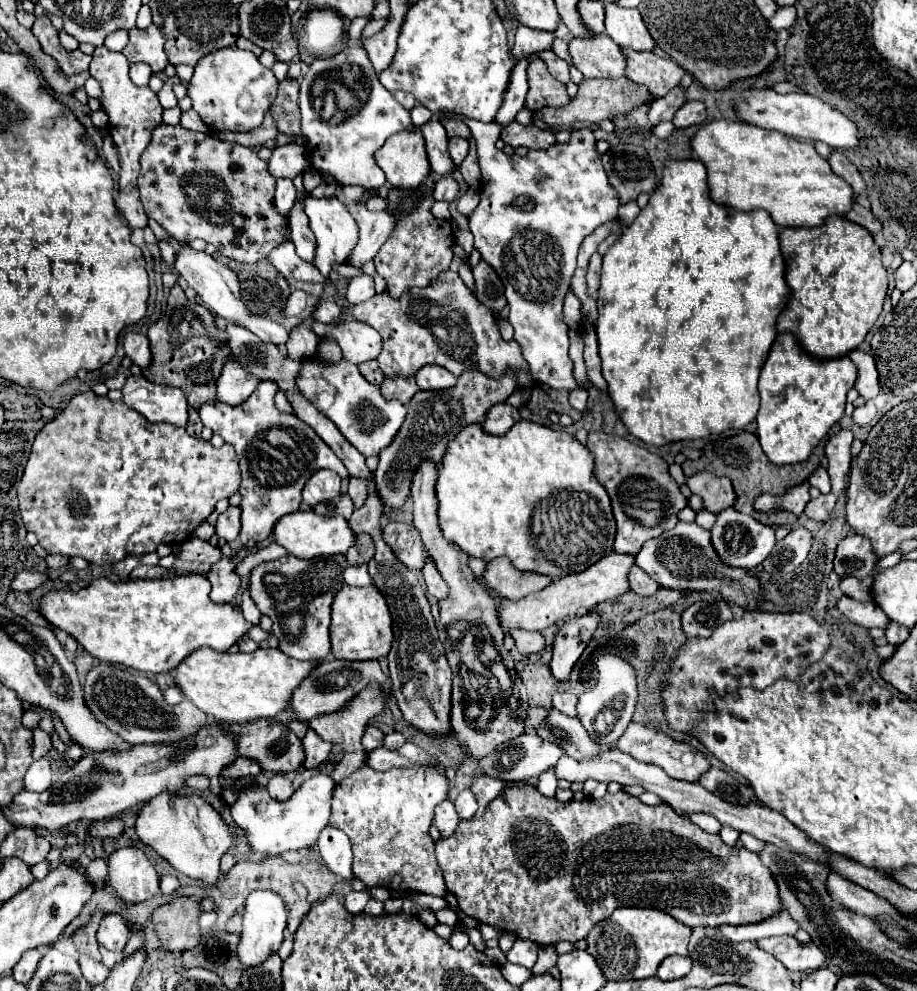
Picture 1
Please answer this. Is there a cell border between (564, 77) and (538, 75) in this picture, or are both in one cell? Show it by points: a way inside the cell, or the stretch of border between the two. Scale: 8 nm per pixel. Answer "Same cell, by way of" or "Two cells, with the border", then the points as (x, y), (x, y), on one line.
Two cells, with the border (536, 54), (546, 64), (548, 72), (558, 82), (566, 85)

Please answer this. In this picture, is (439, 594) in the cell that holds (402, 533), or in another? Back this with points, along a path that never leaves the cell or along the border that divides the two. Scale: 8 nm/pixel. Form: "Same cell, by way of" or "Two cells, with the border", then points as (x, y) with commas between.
Two cells, with the border (421, 572), (422, 568), (424, 568), (425, 566), (427, 557)

